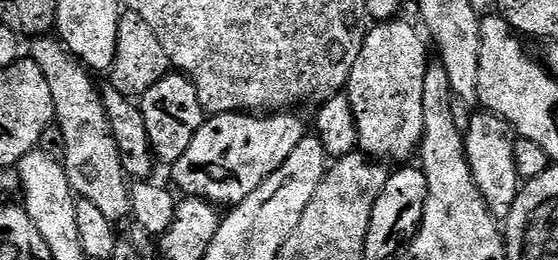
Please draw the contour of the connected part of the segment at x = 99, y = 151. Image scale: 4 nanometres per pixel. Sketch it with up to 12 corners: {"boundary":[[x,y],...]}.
{"boundary":[[56,37],[30,57],[54,97],[66,177],[128,219],[130,183],[101,88]]}

